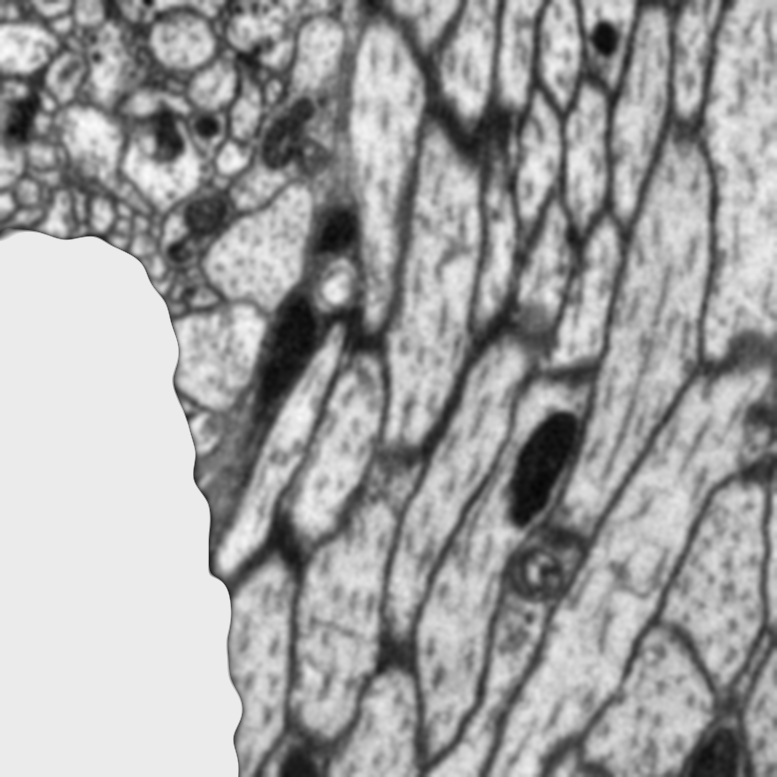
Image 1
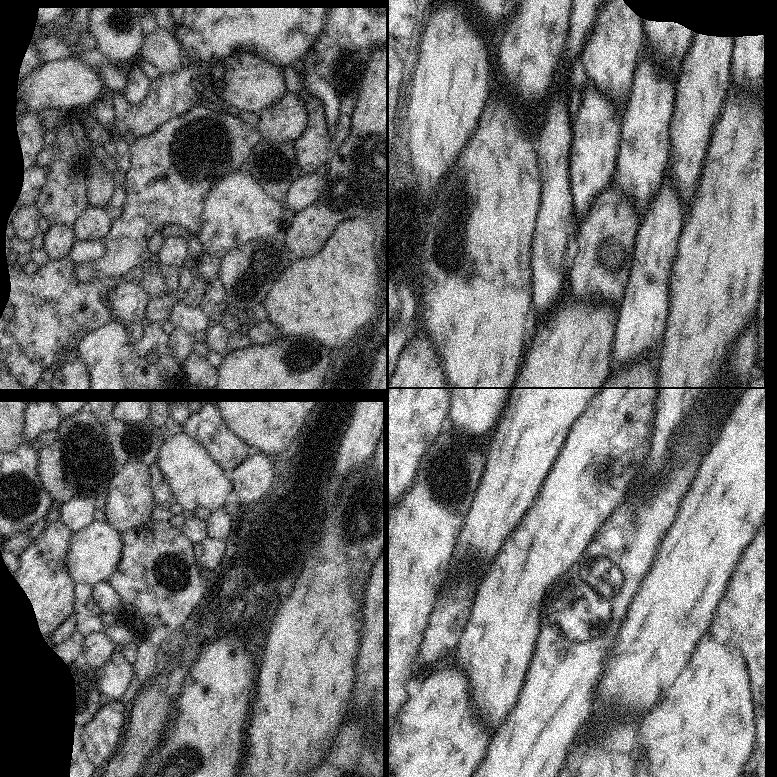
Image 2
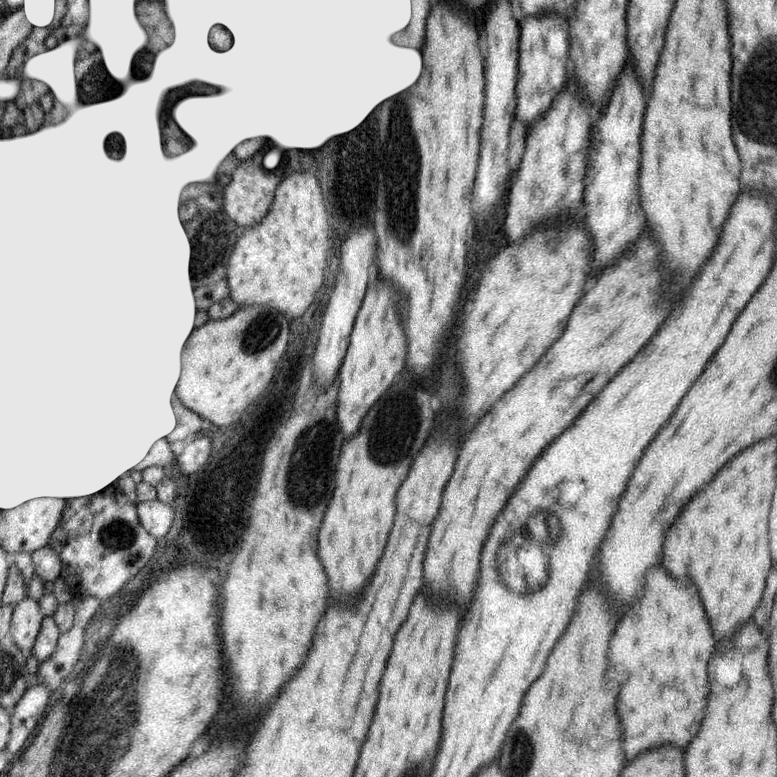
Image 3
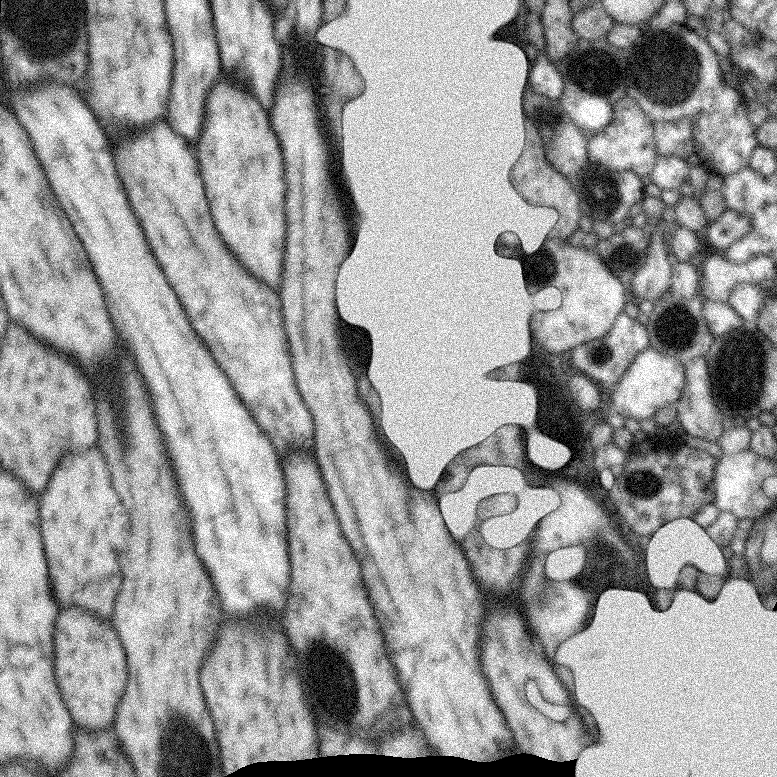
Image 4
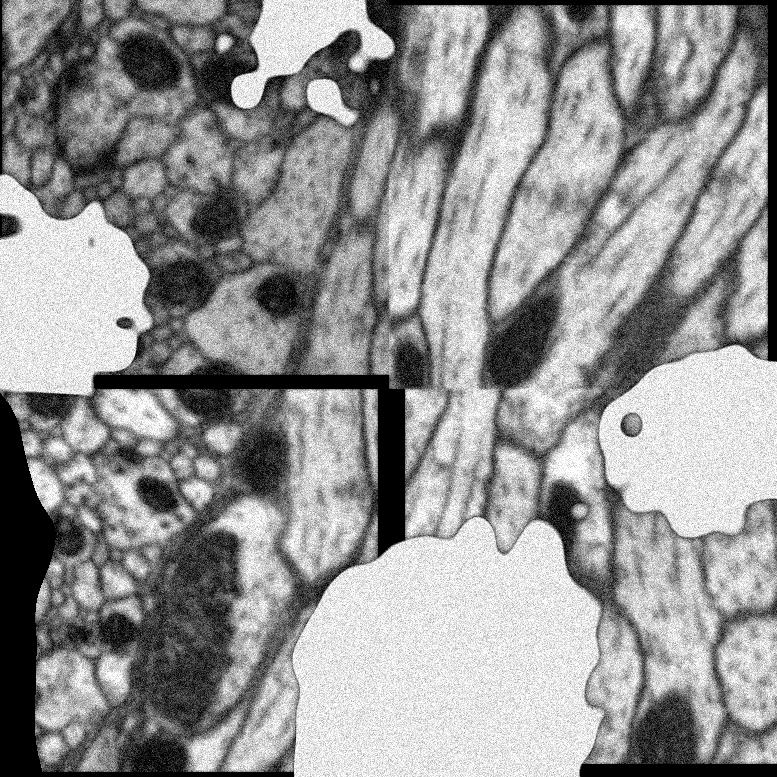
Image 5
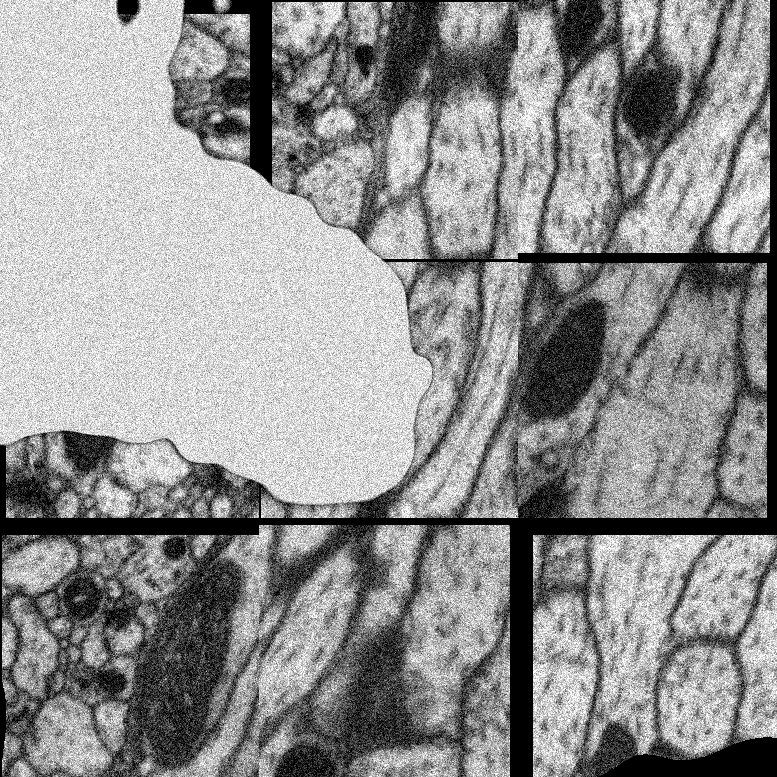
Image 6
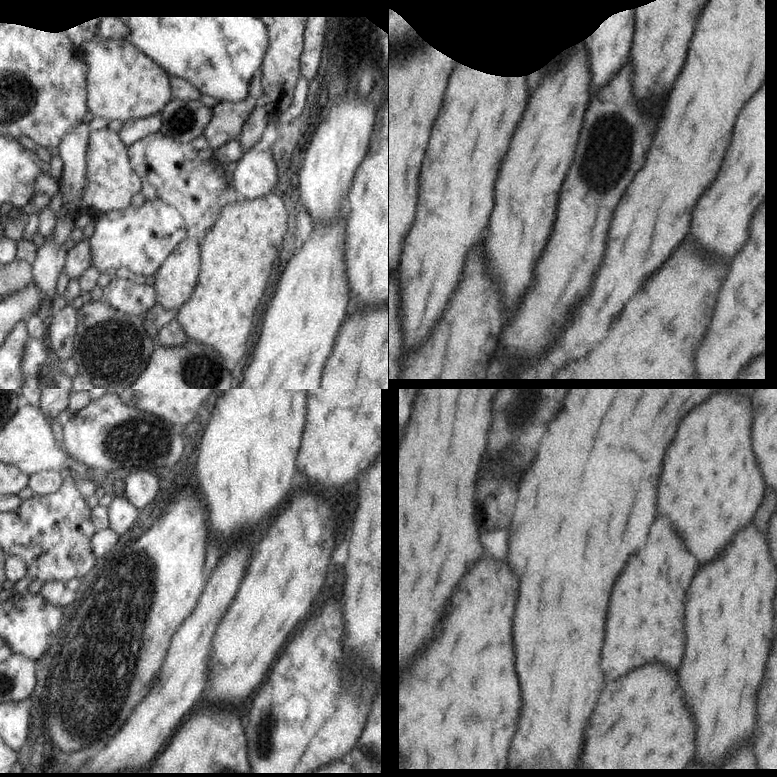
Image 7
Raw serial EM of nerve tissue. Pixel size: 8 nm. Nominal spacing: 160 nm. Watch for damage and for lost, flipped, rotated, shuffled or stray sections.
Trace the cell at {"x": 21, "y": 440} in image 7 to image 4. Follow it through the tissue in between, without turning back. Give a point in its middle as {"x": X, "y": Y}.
{"x": 652, "y": 381}

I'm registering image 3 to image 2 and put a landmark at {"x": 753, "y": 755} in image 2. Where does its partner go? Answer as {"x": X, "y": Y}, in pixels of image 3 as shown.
{"x": 713, "y": 727}

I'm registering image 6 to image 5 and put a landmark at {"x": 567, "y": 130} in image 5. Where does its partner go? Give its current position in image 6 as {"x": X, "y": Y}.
{"x": 576, "y": 169}

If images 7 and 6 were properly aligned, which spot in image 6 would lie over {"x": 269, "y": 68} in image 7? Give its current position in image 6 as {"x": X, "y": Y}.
{"x": 347, "y": 20}

